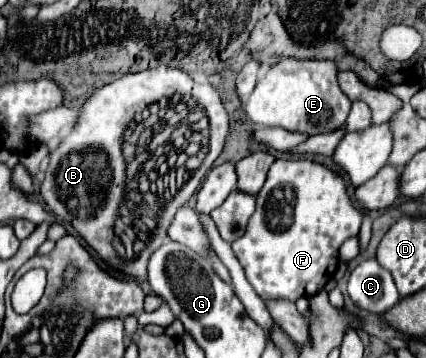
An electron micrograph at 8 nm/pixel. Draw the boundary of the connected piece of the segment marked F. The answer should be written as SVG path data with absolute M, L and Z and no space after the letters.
M307 157L277 159L269 169L263 189L257 193L257 209L249 219L249 227L245 235L233 243L233 251L245 269L247 281L263 301L285 299L295 303L301 297L313 297L333 279L339 267L339 247L347 237L357 235L359 227L361 211L353 205L341 173Z

